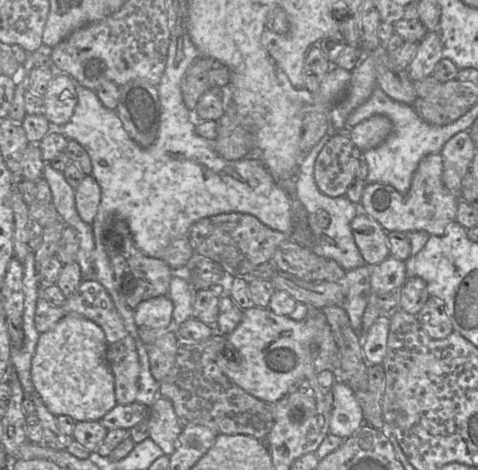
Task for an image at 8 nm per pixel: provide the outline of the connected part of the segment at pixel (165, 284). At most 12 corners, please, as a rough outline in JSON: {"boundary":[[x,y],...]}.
{"boundary":[[103,223],[119,295],[133,310],[169,296],[173,269],[145,256],[127,223]]}

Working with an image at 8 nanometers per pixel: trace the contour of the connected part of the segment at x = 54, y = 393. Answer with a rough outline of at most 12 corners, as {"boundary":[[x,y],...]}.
{"boundary":[[77,313],[40,333],[31,380],[54,416],[117,404],[105,333]]}

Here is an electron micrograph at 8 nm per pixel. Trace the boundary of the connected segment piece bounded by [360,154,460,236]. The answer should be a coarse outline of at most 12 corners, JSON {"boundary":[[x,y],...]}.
{"boundary":[[428,154],[410,189],[366,184],[360,210],[388,233],[441,236],[460,196]]}

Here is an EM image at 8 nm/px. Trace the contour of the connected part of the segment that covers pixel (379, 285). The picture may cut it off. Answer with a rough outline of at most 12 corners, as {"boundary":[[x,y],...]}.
{"boundary":[[391,255],[372,266],[371,291],[400,289],[405,261]]}

